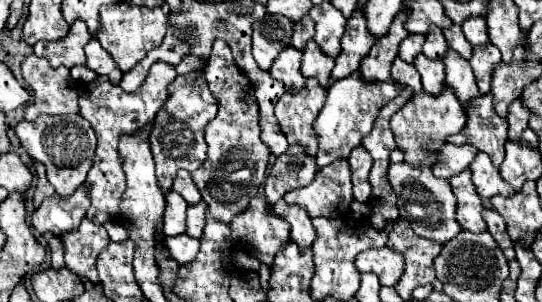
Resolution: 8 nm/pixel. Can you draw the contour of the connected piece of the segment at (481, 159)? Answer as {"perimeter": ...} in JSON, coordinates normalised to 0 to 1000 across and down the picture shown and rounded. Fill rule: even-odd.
{"perimeter":[[[882,507],[875,520],[875,533],[867,540],[867,566],[871,566],[871,606],[878,619],[878,639],[886,646],[893,679],[900,679],[904,652],[911,652],[911,646],[941,652],[948,639],[948,626],[941,626],[941,613],[934,613],[934,599],[926,599],[919,560],[908,546],[908,533],[897,507]]]}

